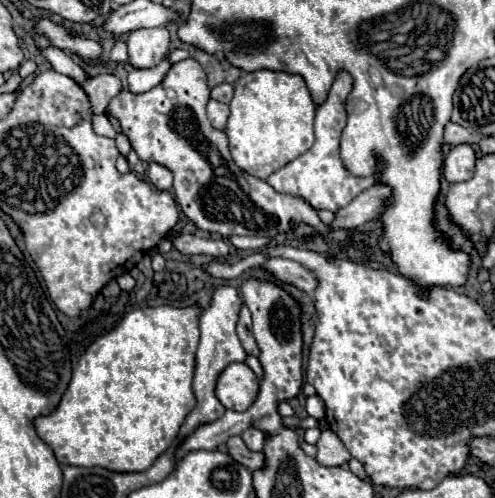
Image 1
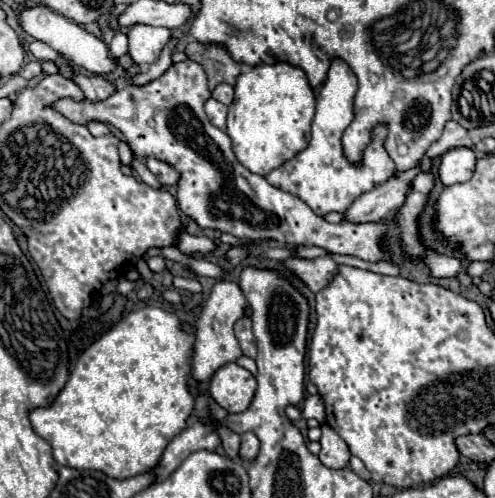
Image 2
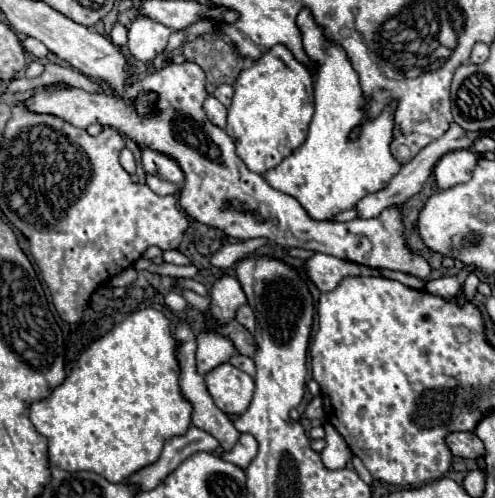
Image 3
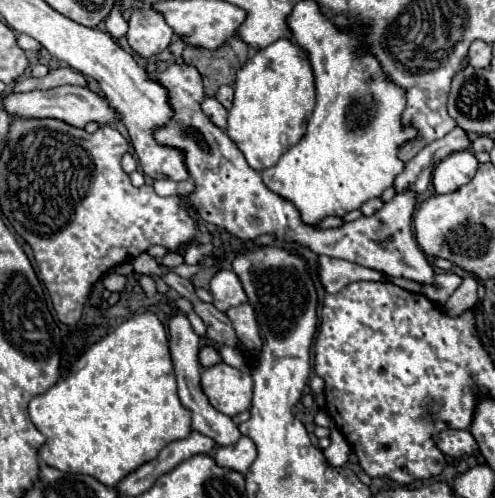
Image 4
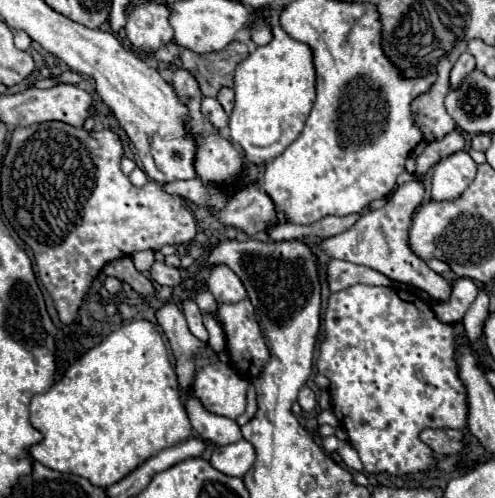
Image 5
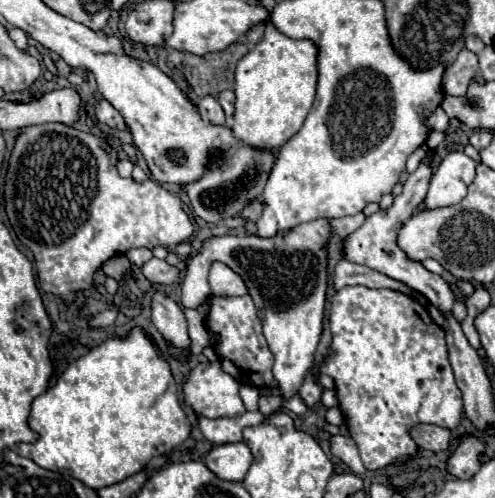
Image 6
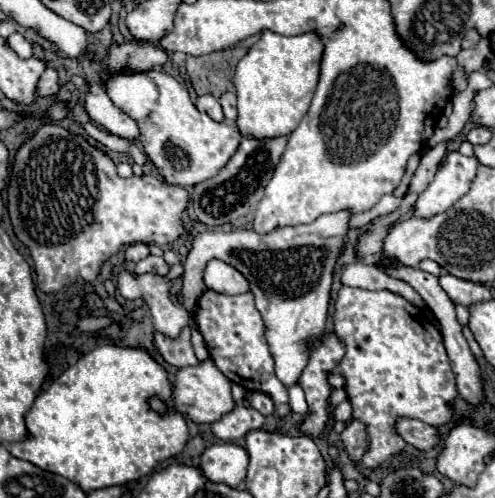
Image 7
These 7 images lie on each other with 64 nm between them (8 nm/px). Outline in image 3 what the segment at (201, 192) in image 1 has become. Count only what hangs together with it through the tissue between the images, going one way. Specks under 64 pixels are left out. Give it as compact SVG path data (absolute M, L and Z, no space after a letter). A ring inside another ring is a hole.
M132 58L130 64L134 72L132 86L128 88L128 98L116 98L112 94L88 94L80 88L54 88L54 90L36 90L22 104L36 114L52 114L58 116L78 128L88 128L98 122L102 126L112 126L120 132L126 132L136 144L148 146L152 150L164 152L172 156L182 172L184 186L180 190L180 206L194 220L218 228L232 238L250 240L250 238L268 238L280 246L304 248L312 252L330 254L342 260L350 260L370 268L386 268L398 270L420 280L430 276L428 262L410 250L404 238L404 206L396 204L396 208L386 208L378 218L356 218L350 222L316 222L306 210L298 204L296 198L274 190L262 174L256 174L246 168L246 164L236 156L234 140L218 126L214 126L204 110L202 102L206 100L206 76L198 64L170 62L162 70L150 74L136 68ZM140 90L158 92L158 110L160 114L154 118L142 118L132 108L130 100Z

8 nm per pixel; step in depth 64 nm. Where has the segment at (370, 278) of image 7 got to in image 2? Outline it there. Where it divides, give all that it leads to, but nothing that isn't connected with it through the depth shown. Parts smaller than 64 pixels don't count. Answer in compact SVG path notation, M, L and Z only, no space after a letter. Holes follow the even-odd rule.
M320 256L314 260L294 258L294 260L286 260L286 266L294 274L298 274L312 292L320 292L322 288L326 288L336 278L338 272L338 264L330 256Z

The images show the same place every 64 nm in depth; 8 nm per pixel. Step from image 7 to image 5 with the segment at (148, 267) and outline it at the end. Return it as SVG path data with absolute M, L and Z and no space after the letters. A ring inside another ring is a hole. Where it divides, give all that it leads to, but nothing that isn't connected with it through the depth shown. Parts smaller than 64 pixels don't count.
M154 262L148 270L148 278L156 284L162 284L162 286L180 286L182 284L180 270L166 266L164 262Z

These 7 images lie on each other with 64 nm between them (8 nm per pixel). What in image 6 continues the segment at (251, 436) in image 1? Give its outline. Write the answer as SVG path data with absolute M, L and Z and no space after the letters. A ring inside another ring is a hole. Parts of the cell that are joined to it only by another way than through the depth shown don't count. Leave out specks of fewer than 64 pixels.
M244 442L218 444L204 456L204 464L220 480L242 482L252 464L252 452Z

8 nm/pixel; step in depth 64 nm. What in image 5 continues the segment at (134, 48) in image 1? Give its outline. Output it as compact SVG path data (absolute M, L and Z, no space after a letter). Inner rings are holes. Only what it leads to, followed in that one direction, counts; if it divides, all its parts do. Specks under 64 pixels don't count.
M144 2L132 8L126 22L126 36L134 48L156 52L172 40L170 10L164 2Z

